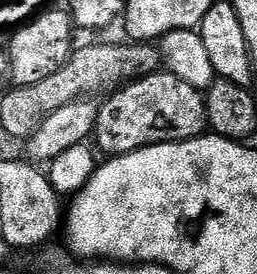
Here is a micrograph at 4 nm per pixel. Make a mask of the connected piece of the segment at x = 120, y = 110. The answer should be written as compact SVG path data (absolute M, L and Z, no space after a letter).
M160 71L148 77L140 77L114 90L108 97L111 98L99 106L93 134L94 144L100 154L120 157L150 145L188 141L208 132L204 94L189 87L185 79L177 79L177 75L172 73Z

